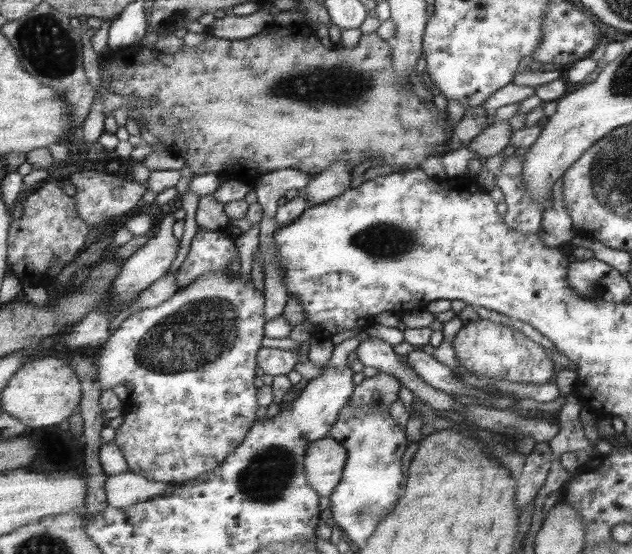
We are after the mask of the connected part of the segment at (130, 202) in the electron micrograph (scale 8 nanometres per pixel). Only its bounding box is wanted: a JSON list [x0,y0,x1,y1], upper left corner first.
[71,170,149,226]

